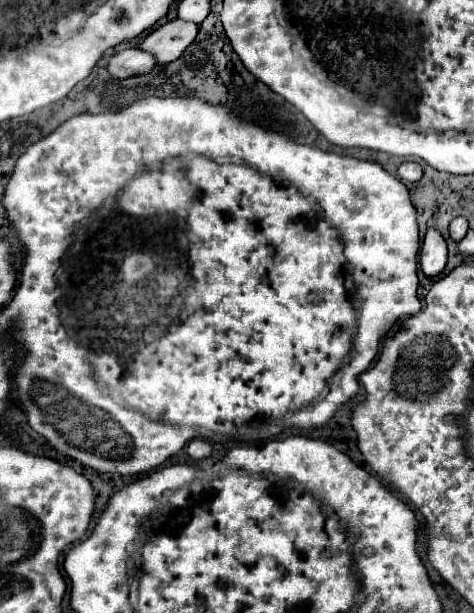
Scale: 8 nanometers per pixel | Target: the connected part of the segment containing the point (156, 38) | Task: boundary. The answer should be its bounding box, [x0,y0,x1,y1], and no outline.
[141,20,199,62]

